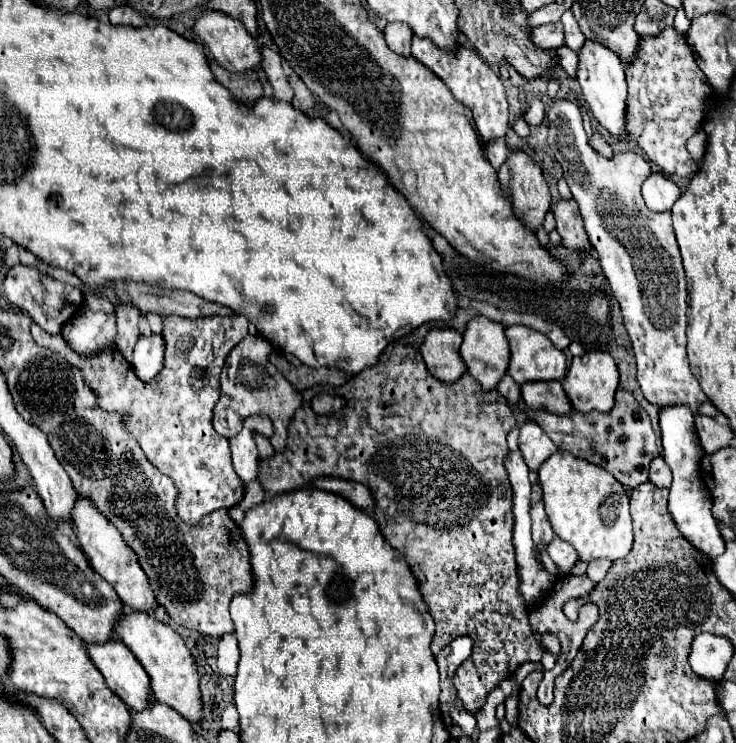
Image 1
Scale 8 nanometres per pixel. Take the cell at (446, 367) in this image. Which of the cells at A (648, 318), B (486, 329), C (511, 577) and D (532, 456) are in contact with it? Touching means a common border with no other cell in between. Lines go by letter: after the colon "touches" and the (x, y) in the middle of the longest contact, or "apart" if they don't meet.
A: apart
B: touches (460, 354)
C: touches (433, 375)
D: apart

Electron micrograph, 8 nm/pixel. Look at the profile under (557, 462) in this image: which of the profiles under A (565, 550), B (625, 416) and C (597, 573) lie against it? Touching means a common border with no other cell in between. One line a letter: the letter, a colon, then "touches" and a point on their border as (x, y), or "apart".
A: touches (570, 545)
B: touches (596, 465)
C: touches (601, 558)

